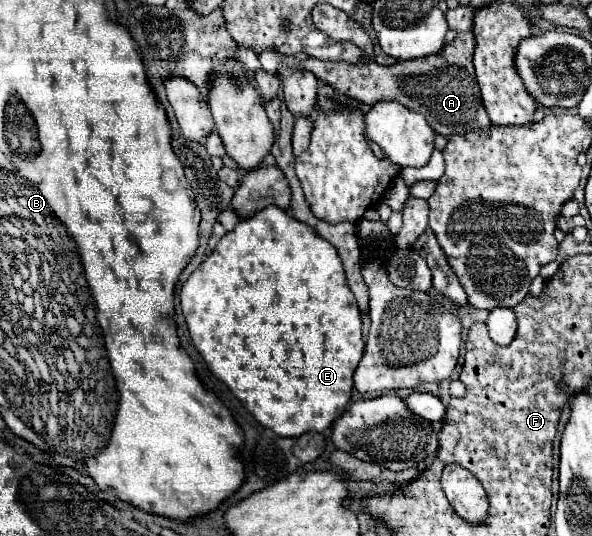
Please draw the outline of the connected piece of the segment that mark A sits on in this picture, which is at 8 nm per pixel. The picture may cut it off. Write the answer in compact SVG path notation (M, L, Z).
M468 31L468 33L458 33L458 37L452 43L448 43L438 55L428 55L424 59L396 61L390 67L372 61L350 65L350 63L326 63L318 59L306 59L294 63L292 69L296 67L302 71L310 71L322 83L334 87L338 93L358 99L366 105L374 105L380 101L398 101L404 107L422 113L436 133L444 137L452 137L474 129L486 129L492 125L482 105L480 87L472 65L472 53L474 53L474 35L472 31Z

